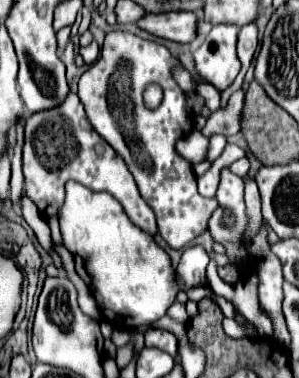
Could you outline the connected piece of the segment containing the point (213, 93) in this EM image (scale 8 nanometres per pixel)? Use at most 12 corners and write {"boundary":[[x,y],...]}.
{"boundary":[[201,82],[197,92],[205,98],[211,112],[221,106],[221,92]]}

